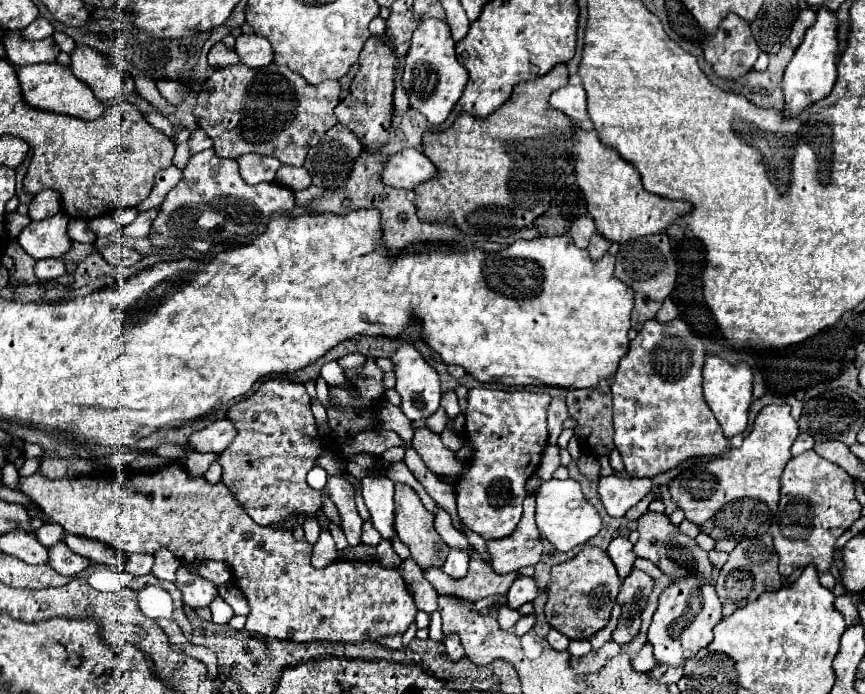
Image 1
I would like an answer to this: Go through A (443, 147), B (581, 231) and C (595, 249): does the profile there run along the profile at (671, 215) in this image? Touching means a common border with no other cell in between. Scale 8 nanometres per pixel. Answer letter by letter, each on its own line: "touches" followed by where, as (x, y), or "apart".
A: touches (571, 149)
B: touches (593, 221)
C: touches (603, 236)

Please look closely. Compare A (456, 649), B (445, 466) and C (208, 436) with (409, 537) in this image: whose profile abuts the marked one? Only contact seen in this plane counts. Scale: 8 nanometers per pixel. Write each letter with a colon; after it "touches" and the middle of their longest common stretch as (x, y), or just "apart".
A: apart
B: apart
C: apart

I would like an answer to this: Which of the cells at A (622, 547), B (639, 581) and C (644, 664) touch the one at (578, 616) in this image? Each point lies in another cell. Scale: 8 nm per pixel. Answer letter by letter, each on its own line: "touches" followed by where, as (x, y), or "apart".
A: touches (613, 564)
B: touches (619, 590)
C: apart

